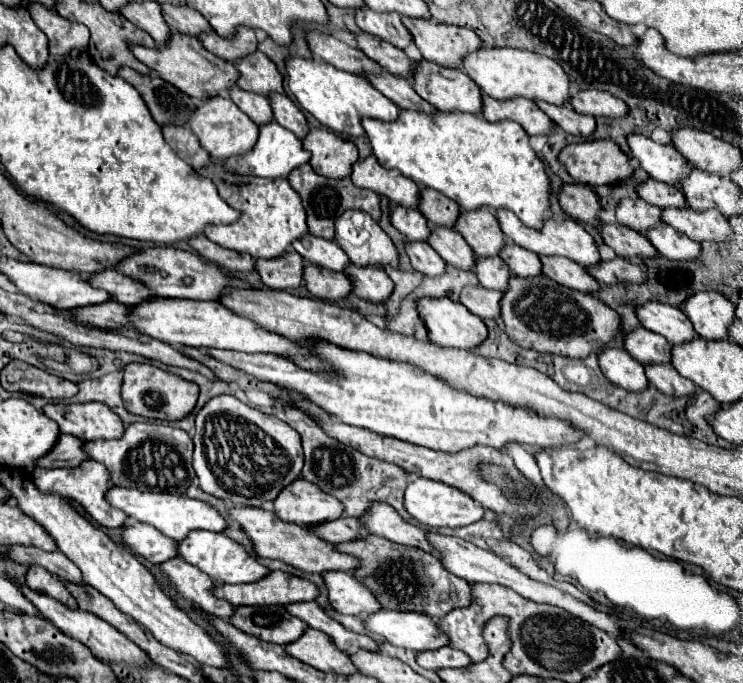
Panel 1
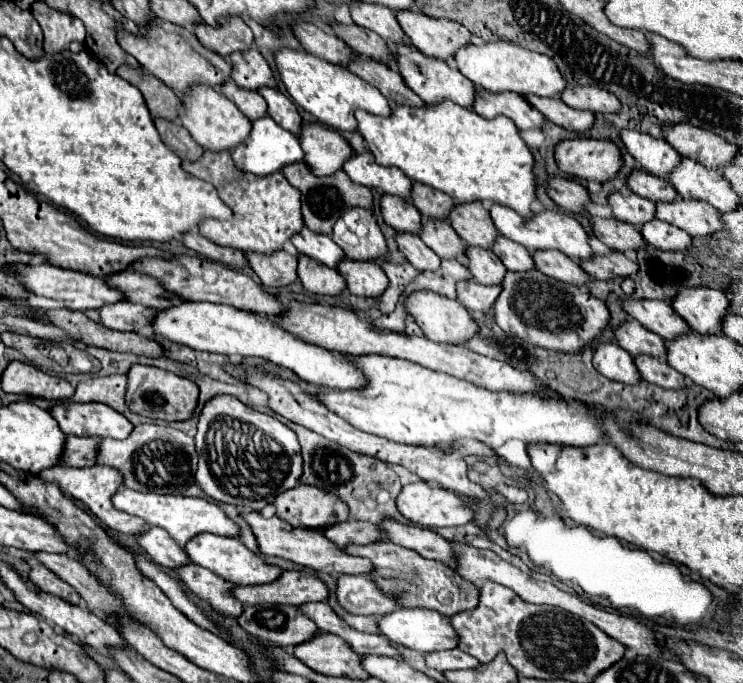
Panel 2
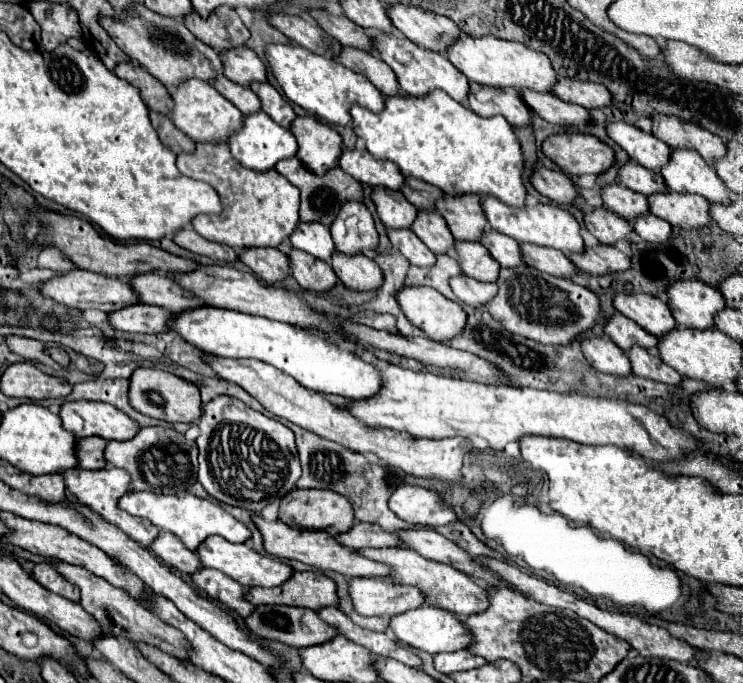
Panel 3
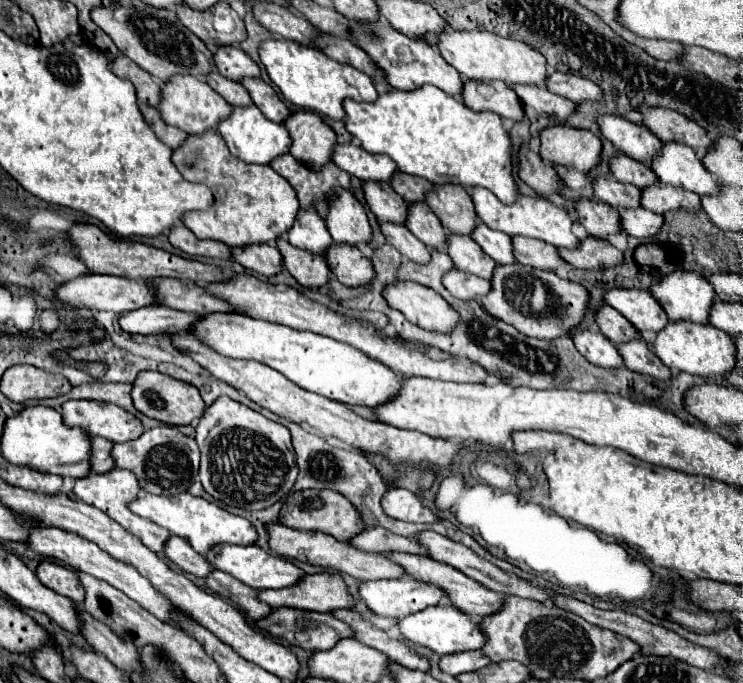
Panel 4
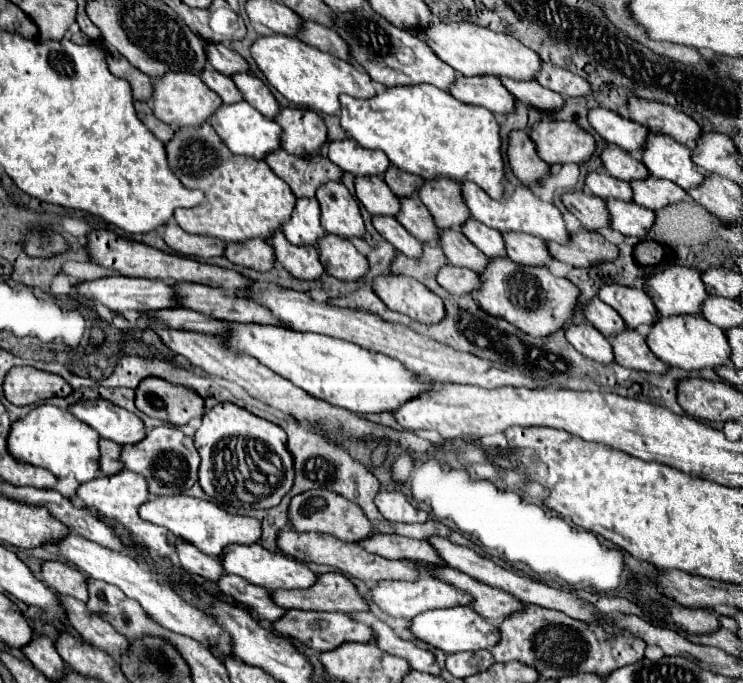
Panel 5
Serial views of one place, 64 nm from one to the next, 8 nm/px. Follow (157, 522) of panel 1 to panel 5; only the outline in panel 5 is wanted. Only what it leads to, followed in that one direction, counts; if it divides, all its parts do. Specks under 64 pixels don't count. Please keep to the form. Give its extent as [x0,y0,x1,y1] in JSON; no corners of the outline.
[140,496,260,556]

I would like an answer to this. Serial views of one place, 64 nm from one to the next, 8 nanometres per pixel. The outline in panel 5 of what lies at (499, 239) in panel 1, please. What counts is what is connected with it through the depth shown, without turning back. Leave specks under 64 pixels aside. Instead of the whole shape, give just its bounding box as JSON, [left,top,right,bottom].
[418,180,470,230]

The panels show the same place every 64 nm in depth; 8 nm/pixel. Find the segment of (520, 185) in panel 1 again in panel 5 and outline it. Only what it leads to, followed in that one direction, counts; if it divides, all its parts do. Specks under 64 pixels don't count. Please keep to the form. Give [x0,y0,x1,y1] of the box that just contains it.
[340,86,504,196]

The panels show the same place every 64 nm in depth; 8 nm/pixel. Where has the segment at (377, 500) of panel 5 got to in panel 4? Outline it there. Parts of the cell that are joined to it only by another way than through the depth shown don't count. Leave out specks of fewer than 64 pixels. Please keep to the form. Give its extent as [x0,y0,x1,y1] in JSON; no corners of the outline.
[382,488,438,524]

